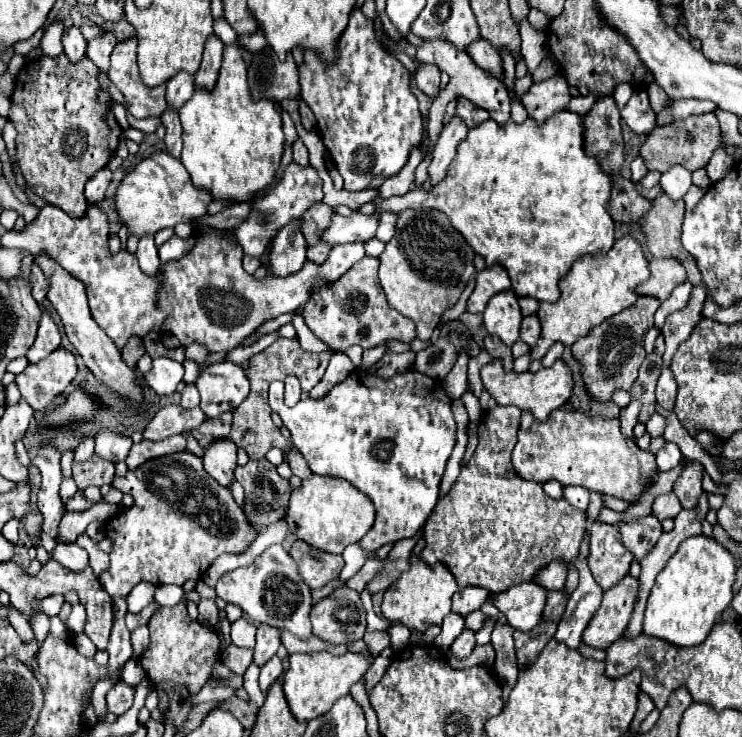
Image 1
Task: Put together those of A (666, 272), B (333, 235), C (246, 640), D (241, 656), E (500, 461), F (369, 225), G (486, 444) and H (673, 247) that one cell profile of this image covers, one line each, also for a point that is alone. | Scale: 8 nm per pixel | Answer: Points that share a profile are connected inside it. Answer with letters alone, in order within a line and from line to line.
A
B F
C
D
E G
H

